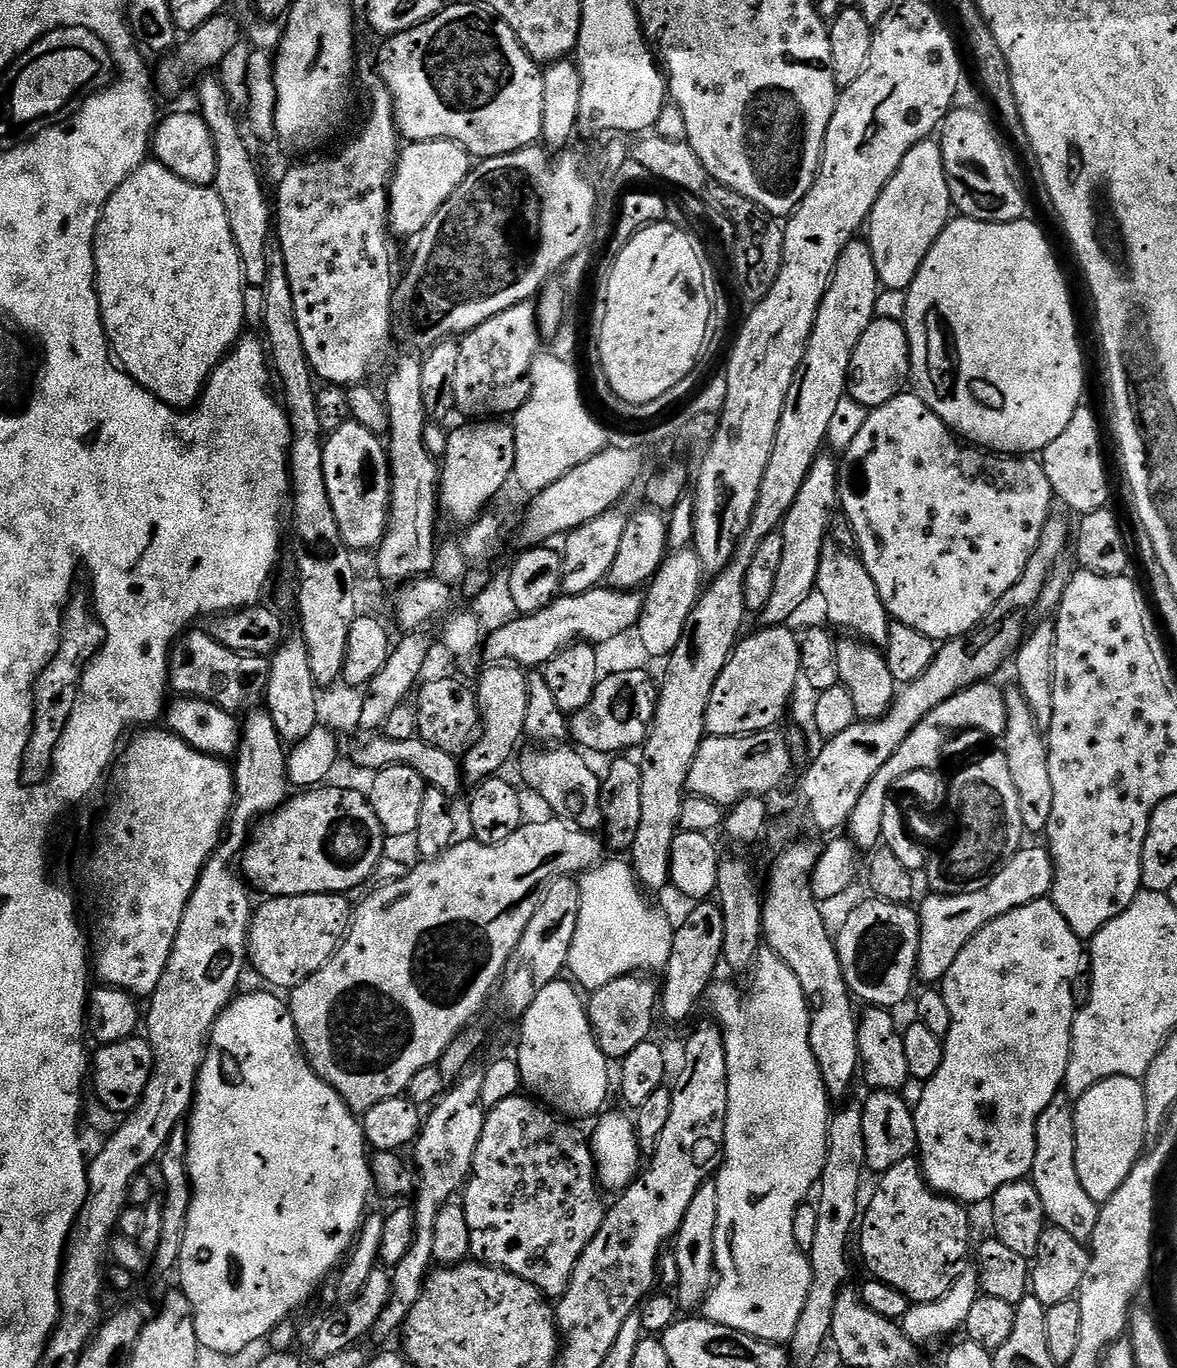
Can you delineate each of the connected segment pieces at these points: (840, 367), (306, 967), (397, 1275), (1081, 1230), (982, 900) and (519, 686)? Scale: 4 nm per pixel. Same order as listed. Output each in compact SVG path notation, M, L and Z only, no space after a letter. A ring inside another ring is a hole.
M852 239L846 250L842 250L834 266L832 280L828 283L828 289L814 318L808 345L804 347L802 362L794 374L794 382L790 382L790 394L786 394L786 406L782 406L782 418L778 422L774 450L770 450L770 462L766 462L766 474L762 474L762 484L758 486L757 501L754 502L744 537L736 543L736 553L732 555L731 562L707 581L706 587L700 593L700 599L696 601L694 610L690 614L688 625L684 627L678 646L674 646L672 655L667 657L668 669L664 672L664 681L661 679L658 684L656 713L648 730L648 738L638 752L638 763L642 774L640 795L642 822L638 822L638 838L634 838L634 846L630 849L632 871L636 873L637 881L649 893L659 893L660 888L670 884L672 840L677 836L680 826L680 803L684 801L686 795L688 770L694 760L694 754L698 754L698 746L706 735L704 731L706 706L710 702L714 682L718 682L718 674L722 674L726 662L732 657L732 649L736 647L742 636L740 627L744 624L744 616L746 617L744 607L746 570L750 568L750 562L754 560L754 550L758 550L762 538L777 531L784 523L784 515L788 513L790 506L794 506L794 498L798 498L798 490L802 490L802 482L806 482L810 466L825 447L826 430L830 427L834 409L848 391L848 371L850 362L854 358L854 350L862 334L866 334L872 321L877 319L876 303L881 290L880 275L874 266L874 256L867 239Z
M306 894L305 896L273 896L265 904L257 903L248 923L246 960L262 979L273 989L291 990L302 986L332 957L344 939L350 923L349 897L344 894Z
M465 1074L455 1081L441 1095L440 1099L435 1104L431 1105L429 1114L423 1121L419 1136L414 1141L414 1147L411 1149L412 1156L416 1159L414 1163L414 1175L417 1179L414 1199L411 1201L410 1207L412 1209L412 1217L414 1218L414 1226L416 1232L412 1235L410 1248L402 1262L398 1262L391 1269L390 1275L392 1277L392 1294L393 1299L388 1301L386 1310L382 1310L380 1320L374 1329L374 1336L382 1340L386 1336L392 1336L401 1331L404 1319L408 1317L408 1309L414 1306L414 1302L420 1297L420 1290L425 1280L430 1275L430 1269L433 1267L434 1261L432 1255L434 1254L434 1222L438 1219L438 1214L444 1209L445 1204L453 1199L452 1196L463 1189L467 1179L472 1175L472 1163L474 1162L474 1150L478 1138L482 1138L482 1126L484 1125L485 1109L481 1107L480 1091L482 1090L482 1075Z
M1067 1095L1053 1098L1050 1106L1042 1110L1036 1123L1036 1149L1030 1182L1042 1198L1044 1219L1051 1227L1066 1230L1066 1234L1085 1242L1091 1241L1094 1226L1098 1226L1101 1205L1086 1194L1078 1178L1076 1165L1076 1109Z
M1021 847L1020 851L1008 859L1006 866L998 870L989 879L982 890L974 890L966 894L928 894L918 907L920 917L920 949L916 959L916 970L919 979L928 986L936 986L954 966L954 958L962 954L962 946L982 930L994 918L1002 918L1002 914L1010 914L1010 910L1018 910L1035 900L1043 900L1051 893L1052 883L1056 877L1056 868L1052 865L1052 853L1047 847Z
M511 662L489 663L487 667L488 669L481 674L480 681L474 684L476 704L480 707L479 739L462 756L463 775L467 779L469 776L472 782L497 775L501 771L500 767L511 758L512 751L514 756L517 749L521 747L520 740L525 739L524 727L528 701L528 676L525 669Z

